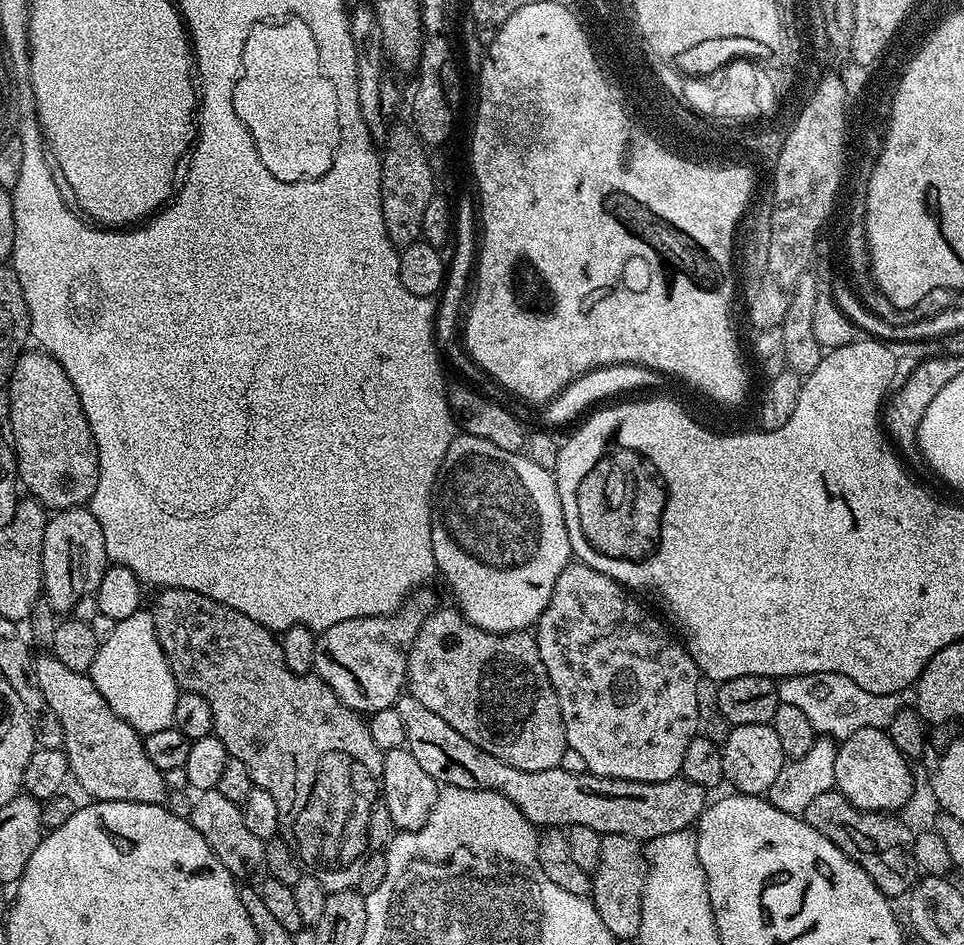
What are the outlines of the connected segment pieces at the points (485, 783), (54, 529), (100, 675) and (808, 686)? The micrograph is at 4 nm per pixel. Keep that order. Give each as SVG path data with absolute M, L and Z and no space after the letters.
M401 695L394 706L404 727L404 742L408 752L414 754L418 766L422 766L422 770L426 770L426 774L430 774L430 778L434 778L437 785L466 790L474 790L478 787L485 792L498 792L512 804L516 804L522 815L537 826L558 829L563 829L565 826L590 826L590 830L601 834L622 834L629 836L631 840L647 842L659 836L691 829L699 821L710 800L709 793L702 786L698 786L698 782L690 782L681 775L666 782L646 784L629 780L611 780L605 776L594 776L589 771L570 774L559 767L537 772L518 770L494 758L494 754L486 754L486 750L474 746L470 738L462 738L462 734L458 734L458 730L450 726L450 722L442 722L438 714L426 710L426 706L422 706L413 696Z
M87 507L61 508L49 519L46 534L42 542L42 558L40 559L40 579L42 581L43 599L52 607L53 613L68 614L72 607L83 596L91 597L102 582L104 571L109 568L110 561L106 554L106 538L102 538L102 526L98 526L98 518Z
M141 610L130 614L130 618L115 621L111 628L112 633L100 640L100 649L96 651L90 669L94 686L100 691L102 698L106 698L110 710L114 710L114 714L118 714L130 726L134 726L136 732L147 734L172 727L174 702L180 697L181 689L168 665L168 655L162 650L156 637L151 611Z
M837 672L785 676L777 683L776 688L780 703L802 710L802 714L810 718L810 726L814 726L817 734L836 742L850 738L854 730L887 730L890 722L894 722L894 714L898 714L902 707L901 697L897 693L870 694L870 690L862 690L858 682L850 682L850 678Z

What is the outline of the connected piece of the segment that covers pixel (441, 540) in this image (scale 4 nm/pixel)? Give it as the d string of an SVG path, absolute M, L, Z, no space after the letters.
M467 434L457 435L456 439L450 442L450 450L446 450L446 458L442 462L438 473L438 479L434 489L434 511L432 513L432 549L436 559L436 571L448 583L452 591L455 607L465 616L471 624L478 626L487 632L522 632L531 629L536 621L546 610L554 590L554 582L558 574L573 559L570 538L566 530L566 522L562 514L562 506L558 498L555 475L549 469L538 466L537 462L531 460L527 454L519 452L510 453L502 450L499 446L488 441L486 438L469 436Z

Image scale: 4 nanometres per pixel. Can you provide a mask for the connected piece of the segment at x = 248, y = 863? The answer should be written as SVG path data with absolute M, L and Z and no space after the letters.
M217 788L199 793L195 798L197 800L193 802L190 813L194 830L198 830L202 838L206 838L210 850L214 850L218 862L226 866L233 880L244 886L259 885L260 881L265 879L268 870L265 841L259 840L246 826L246 818L242 818L240 805L230 802L230 798L225 798Z

